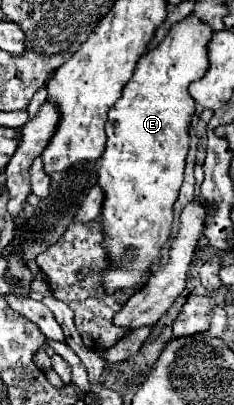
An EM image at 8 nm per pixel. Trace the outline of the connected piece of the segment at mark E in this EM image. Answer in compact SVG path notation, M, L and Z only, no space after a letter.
M185 17L179 23L175 23L167 37L141 61L137 63L137 69L129 83L123 89L121 99L109 109L109 119L105 125L107 133L107 145L99 159L99 185L105 191L103 211L101 211L101 223L105 233L105 249L109 253L111 267L107 273L103 273L103 283L107 293L113 293L123 287L139 285L141 277L147 275L147 269L153 263L159 263L159 251L169 239L171 227L173 227L173 203L177 201L179 187L183 183L183 169L185 169L185 157L189 151L189 123L195 113L195 101L189 95L187 87L191 81L201 79L209 69L209 57L207 57L207 45L213 37L213 29L205 25L197 17Z

